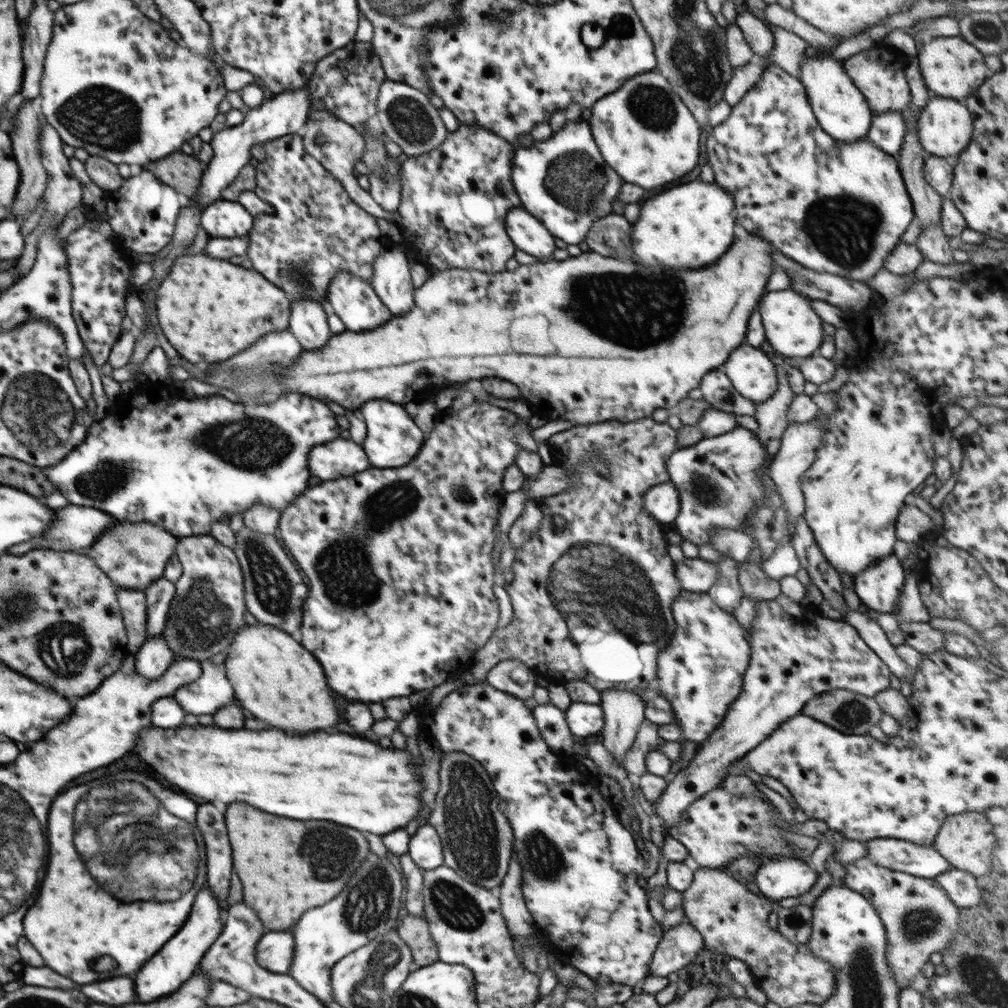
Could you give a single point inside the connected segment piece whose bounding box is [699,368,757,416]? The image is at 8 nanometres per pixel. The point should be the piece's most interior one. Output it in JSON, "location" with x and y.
{"location":[719,393]}

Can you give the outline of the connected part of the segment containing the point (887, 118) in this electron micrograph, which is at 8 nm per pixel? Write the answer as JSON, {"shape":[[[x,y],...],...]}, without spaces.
{"shape":[[[890,110],[873,115],[867,139],[896,158],[903,147],[905,131],[902,112]]]}

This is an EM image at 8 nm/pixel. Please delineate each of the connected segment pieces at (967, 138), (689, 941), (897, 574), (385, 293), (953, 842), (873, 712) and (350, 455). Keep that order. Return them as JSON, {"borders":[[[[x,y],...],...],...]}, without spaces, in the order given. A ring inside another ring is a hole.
{"borders":[[[[950,98],[930,99],[919,114],[917,133],[923,150],[928,155],[958,157],[970,144],[974,132],[973,116],[967,106]]],[[[685,916],[677,925],[664,931],[653,954],[648,977],[668,977],[694,962],[705,948],[704,937]]],[[[896,555],[880,558],[853,578],[853,589],[868,608],[892,613],[903,591],[905,570]]],[[[391,242],[380,256],[376,256],[370,284],[392,316],[405,315],[414,306],[416,288],[400,243]]],[[[961,812],[951,814],[944,819],[933,846],[952,868],[969,872],[974,876],[984,876],[995,874],[993,851],[996,844],[997,838],[993,834],[993,824],[990,824],[987,813]]],[[[833,688],[830,692],[824,692],[822,696],[814,696],[814,699],[806,702],[806,707],[802,709],[802,713],[846,735],[868,734],[872,726],[880,724],[883,716],[883,711],[874,697],[858,695],[844,688]]],[[[340,437],[315,446],[309,452],[307,463],[311,476],[318,476],[323,481],[353,476],[371,467],[362,445]]]]}

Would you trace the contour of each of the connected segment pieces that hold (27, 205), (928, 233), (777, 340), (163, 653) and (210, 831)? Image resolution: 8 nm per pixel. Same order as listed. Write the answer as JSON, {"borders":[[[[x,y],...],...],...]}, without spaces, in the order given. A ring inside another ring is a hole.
{"borders":[[[[18,99],[17,109],[17,126],[10,130],[10,138],[13,142],[13,153],[15,161],[18,163],[20,171],[20,184],[17,188],[16,200],[13,204],[13,218],[18,215],[26,215],[27,212],[34,212],[38,199],[43,196],[46,188],[46,169],[42,166],[39,153],[38,133],[40,132],[40,121],[38,114],[32,109],[32,100]]],[[[938,225],[921,226],[920,237],[916,239],[915,246],[924,260],[940,265],[950,265],[954,262],[949,238]]],[[[791,289],[766,293],[760,300],[758,310],[762,314],[766,340],[774,348],[774,354],[790,358],[817,355],[825,334],[822,329],[823,320],[814,314],[810,304],[798,296],[796,291]]],[[[163,634],[146,638],[134,656],[135,670],[149,680],[160,678],[175,662],[175,654],[168,648]]],[[[202,804],[198,808],[196,824],[202,830],[206,844],[204,858],[206,858],[207,883],[217,896],[217,900],[220,898],[222,906],[226,906],[226,894],[232,876],[232,850],[224,824],[224,814],[212,804]]]]}

